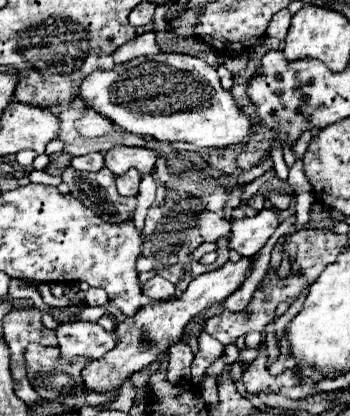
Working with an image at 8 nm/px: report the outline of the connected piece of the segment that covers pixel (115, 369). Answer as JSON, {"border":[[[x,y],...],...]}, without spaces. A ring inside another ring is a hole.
{"border":[[[240,258],[238,262],[228,260],[222,268],[200,274],[198,278],[194,278],[188,284],[188,288],[182,292],[182,296],[178,296],[178,298],[172,296],[168,300],[146,304],[134,316],[126,316],[124,322],[120,322],[116,328],[114,350],[110,350],[104,358],[94,360],[84,368],[82,376],[84,376],[86,388],[88,390],[104,390],[104,392],[110,392],[112,388],[120,388],[124,378],[142,370],[144,366],[154,362],[160,354],[168,352],[168,348],[172,344],[180,342],[182,330],[190,318],[198,316],[204,308],[210,308],[212,304],[224,302],[234,290],[238,290],[240,284],[244,282],[244,278],[250,274],[250,270],[252,270],[252,258]]]}

